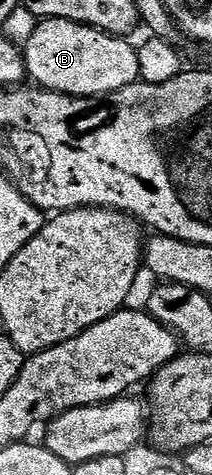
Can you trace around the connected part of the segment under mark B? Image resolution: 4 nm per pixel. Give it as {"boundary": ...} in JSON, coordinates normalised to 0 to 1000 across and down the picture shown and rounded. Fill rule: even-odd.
{"boundary":[[[226,38],[175,48],[165,65],[142,82],[113,91],[113,120],[123,124],[123,152],[137,171],[160,171],[165,183],[236,189],[250,198],[316,198],[344,206],[476,206],[486,198],[524,198],[566,185],[613,181],[623,175],[656,171],[651,154],[660,152],[660,126],[651,124],[646,103],[623,95],[608,97],[594,80],[557,80],[538,72],[495,72],[486,63],[462,63],[448,55],[401,55],[373,46],[340,42],[302,42],[297,38]]]}

